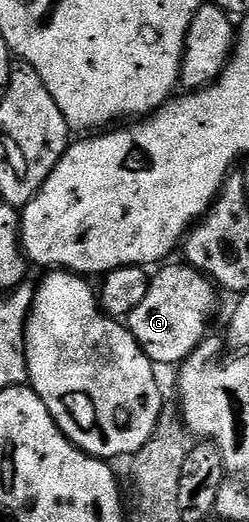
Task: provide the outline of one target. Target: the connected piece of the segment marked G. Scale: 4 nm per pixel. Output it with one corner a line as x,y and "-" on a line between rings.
179,263
173,264
172,267
160,266
158,268
160,271
150,276
147,292
141,300
141,305
137,305
137,309
133,309
133,313
125,320
125,326
137,341
137,345
141,345
141,349
156,365
162,365
162,363
178,365
189,358
195,351
195,346
208,334
207,322
214,317
215,306
219,303
220,292
215,284
206,275
202,275
196,267

